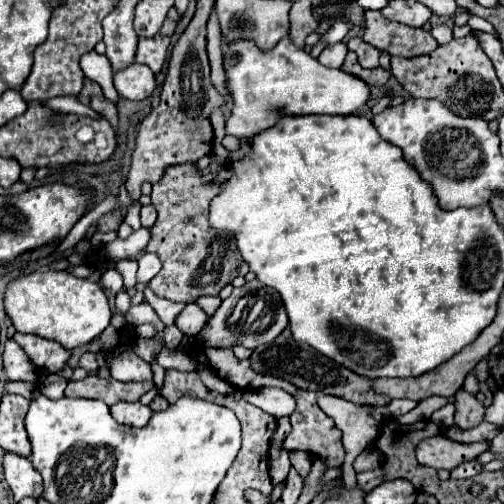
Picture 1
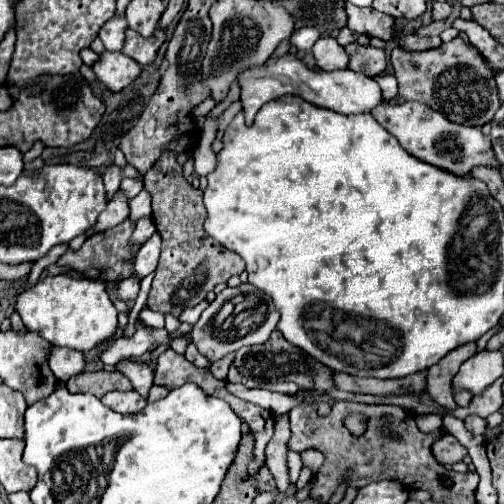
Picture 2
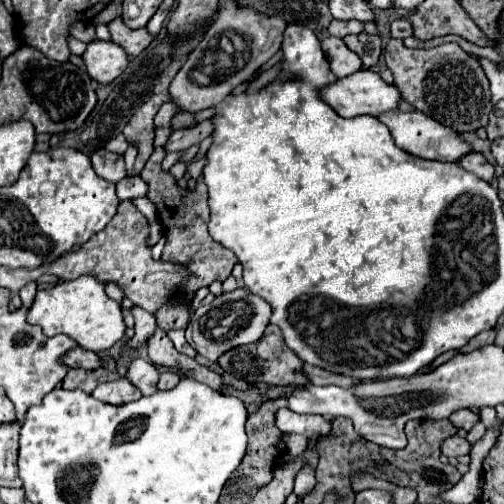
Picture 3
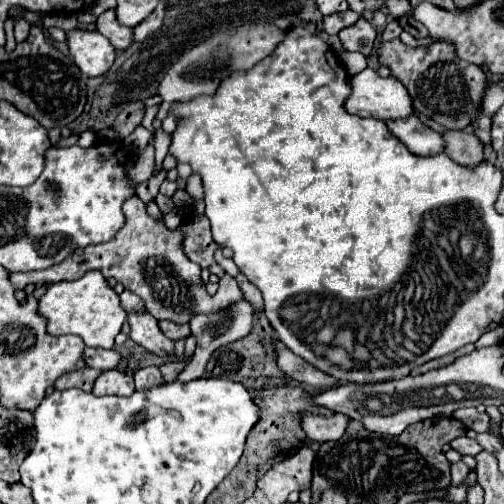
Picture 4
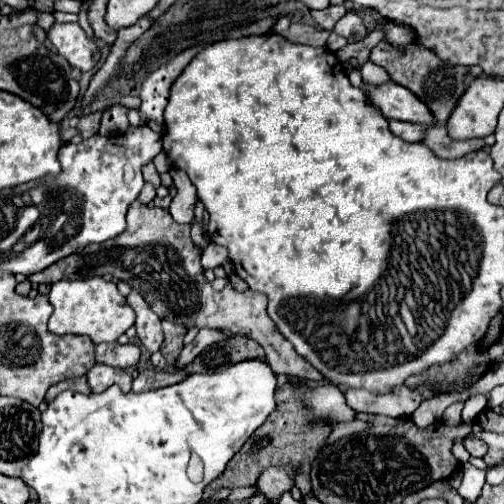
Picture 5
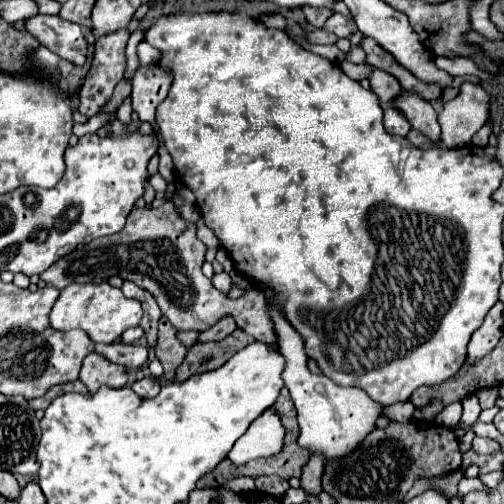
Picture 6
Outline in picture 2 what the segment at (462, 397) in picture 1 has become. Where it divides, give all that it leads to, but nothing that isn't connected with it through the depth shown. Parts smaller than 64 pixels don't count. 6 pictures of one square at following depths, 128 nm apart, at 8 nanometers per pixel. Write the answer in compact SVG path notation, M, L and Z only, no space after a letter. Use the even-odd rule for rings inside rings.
M466 416L464 424L466 424L466 428L468 428L472 434L484 434L486 422L484 422L484 418L480 418L480 416Z

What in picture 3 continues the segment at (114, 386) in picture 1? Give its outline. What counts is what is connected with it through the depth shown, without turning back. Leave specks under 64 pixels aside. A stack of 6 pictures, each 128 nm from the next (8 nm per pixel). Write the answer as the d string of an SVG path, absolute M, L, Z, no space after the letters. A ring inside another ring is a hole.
M96 368L96 370L70 370L62 382L62 386L66 390L76 390L82 388L84 392L92 392L100 382L108 382L108 380L118 380L120 374L118 372L110 372L104 368Z

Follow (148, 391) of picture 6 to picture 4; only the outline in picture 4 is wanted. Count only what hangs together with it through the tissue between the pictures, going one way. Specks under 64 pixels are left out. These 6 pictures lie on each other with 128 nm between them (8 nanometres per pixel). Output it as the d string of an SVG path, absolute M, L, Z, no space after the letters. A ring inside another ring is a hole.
M238 300L238 304L234 304L230 308L224 308L224 310L218 310L218 312L210 312L210 314L192 316L190 330L192 330L192 336L198 338L196 340L198 348L196 348L196 356L188 362L188 366L180 374L182 382L192 380L192 378L200 378L204 374L204 368L206 368L208 360L212 358L212 352L216 348L222 348L224 344L230 344L230 342L236 342L236 340L248 336L248 332L252 332L252 328L254 328L254 314L256 314L256 310L254 310L254 306L250 302ZM146 366L146 368L136 370L134 380L136 380L136 390L148 390L152 386L162 384L162 376L156 366Z

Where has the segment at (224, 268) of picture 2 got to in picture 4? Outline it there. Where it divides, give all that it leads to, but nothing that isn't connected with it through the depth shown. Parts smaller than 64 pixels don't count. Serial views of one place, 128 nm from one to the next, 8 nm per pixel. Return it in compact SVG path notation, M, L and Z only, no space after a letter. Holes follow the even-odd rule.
M192 206L182 208L182 224L180 230L184 234L182 248L186 256L196 262L202 270L210 270L210 274L224 276L224 270L214 260L214 252L220 248L210 234L210 222L204 214L196 214ZM160 320L160 330L170 338L170 340L180 340L180 338L188 338L190 336L190 326L188 324L176 324L176 322L168 322L168 320Z

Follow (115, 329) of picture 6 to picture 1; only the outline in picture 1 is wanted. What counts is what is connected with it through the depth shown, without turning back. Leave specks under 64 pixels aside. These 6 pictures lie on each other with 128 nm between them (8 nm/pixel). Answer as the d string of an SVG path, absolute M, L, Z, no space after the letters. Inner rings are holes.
M62 270L32 272L12 280L4 294L4 308L14 328L24 334L36 334L60 342L66 350L90 344L110 324L112 310L100 284L82 280Z

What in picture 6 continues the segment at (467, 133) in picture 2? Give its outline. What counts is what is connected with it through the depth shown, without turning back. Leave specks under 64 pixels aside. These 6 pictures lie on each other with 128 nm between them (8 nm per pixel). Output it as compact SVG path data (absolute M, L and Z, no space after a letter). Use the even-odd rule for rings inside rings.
M396 108L384 110L384 126L390 134L398 134L398 136L406 136L412 130L408 120L404 116L400 116L400 112Z

